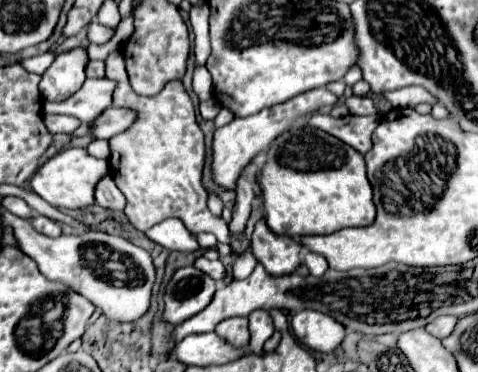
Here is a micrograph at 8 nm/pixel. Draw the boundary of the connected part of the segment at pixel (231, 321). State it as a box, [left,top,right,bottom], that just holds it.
[216,318,250,348]

